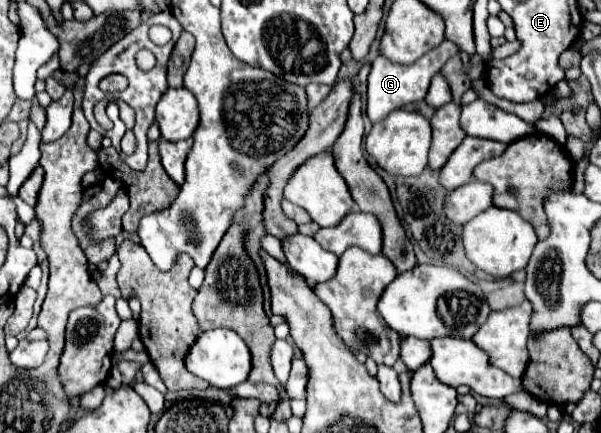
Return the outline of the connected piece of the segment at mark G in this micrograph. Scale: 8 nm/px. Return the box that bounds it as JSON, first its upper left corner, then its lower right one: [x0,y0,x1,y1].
[367,42,486,122]

